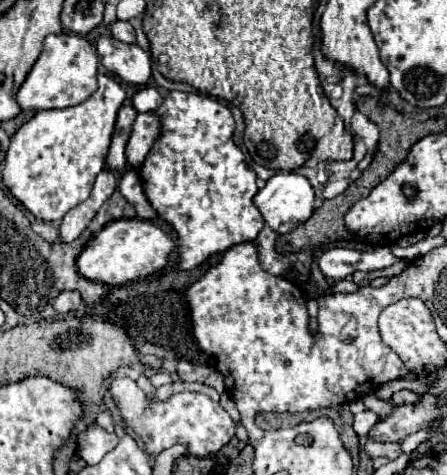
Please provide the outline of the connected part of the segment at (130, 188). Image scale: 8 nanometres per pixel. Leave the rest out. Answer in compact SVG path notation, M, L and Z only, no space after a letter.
M130 167L130 169L124 171L118 189L128 199L128 203L136 207L140 219L152 219L152 217L156 217L154 209L150 207L148 199L144 197L144 191L142 191L142 185L140 185L140 177L138 177L138 173L136 173L134 167Z

